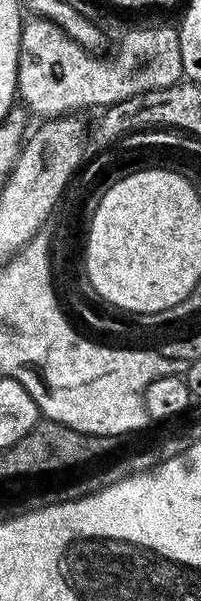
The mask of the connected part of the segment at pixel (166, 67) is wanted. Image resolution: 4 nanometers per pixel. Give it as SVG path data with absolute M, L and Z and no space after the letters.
M35 16L29 17L23 23L21 28L21 48L17 62L17 84L19 101L24 101L34 113L37 114L37 119L45 120L54 117L62 117L67 114L76 114L84 112L87 106L100 106L99 108L107 108L114 105L116 102L126 100L135 94L144 94L147 90L161 90L167 86L172 86L175 82L181 81L184 78L184 69L182 68L182 48L180 47L180 32L175 25L172 26L140 26L137 30L132 30L120 43L116 46L116 51L113 52L112 58L100 58L99 53L82 48L82 44L78 44L70 36L66 36L66 32L62 32L62 28L58 28L58 24L54 24L49 18L38 18Z

